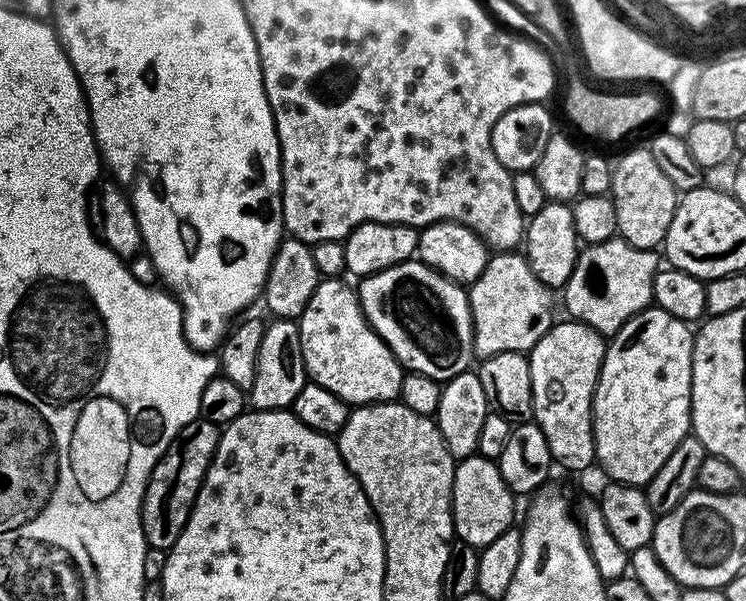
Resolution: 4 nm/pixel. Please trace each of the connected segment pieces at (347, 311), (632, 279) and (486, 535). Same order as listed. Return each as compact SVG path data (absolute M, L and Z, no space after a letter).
M340 278L321 279L320 285L314 290L314 298L306 302L306 310L298 321L300 326L300 341L302 342L302 358L304 369L308 371L308 379L313 384L330 390L338 398L342 398L349 406L365 404L382 404L392 402L400 395L400 387L406 375L400 367L396 355L382 342L382 338L368 325L368 319L360 308L360 298L344 285Z
M619 238L587 245L563 286L564 308L573 321L611 338L627 320L653 303L652 283L661 264L661 257L653 249L635 248Z
M479 454L459 461L452 487L452 526L455 535L478 550L485 548L513 523L512 500L514 493L506 486L497 461L487 460Z

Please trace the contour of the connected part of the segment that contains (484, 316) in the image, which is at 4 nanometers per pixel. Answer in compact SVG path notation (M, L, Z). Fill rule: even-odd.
M520 254L493 255L479 278L467 289L467 294L477 357L503 352L531 353L554 323L552 300L548 297L550 289L536 280L525 257Z

